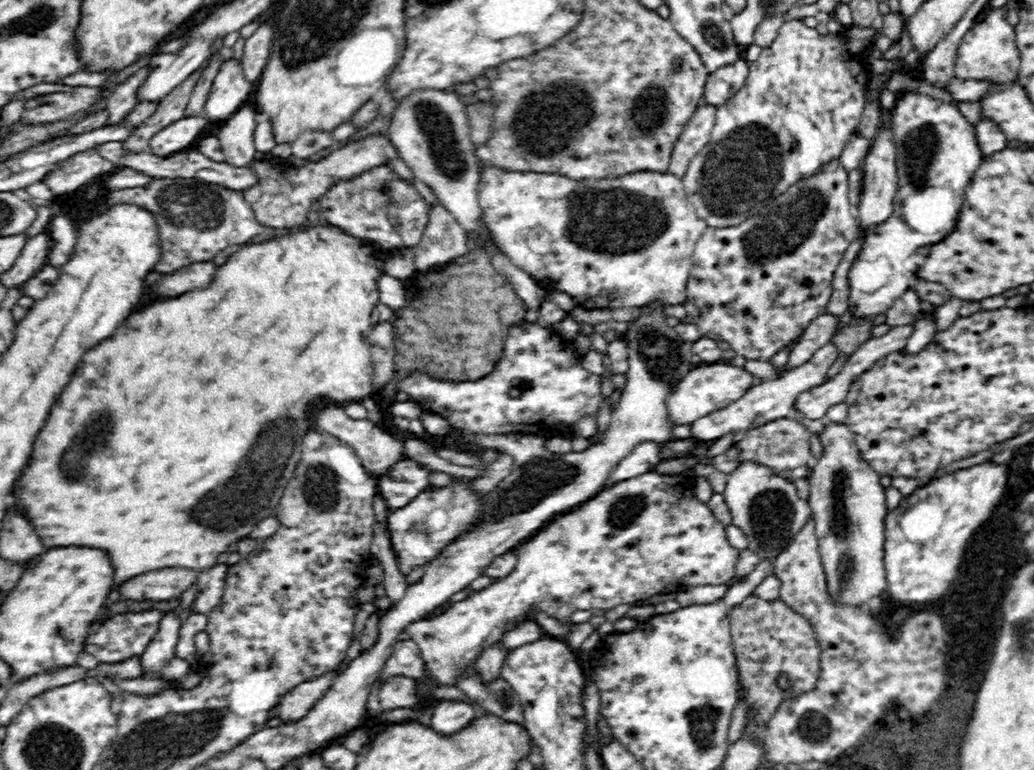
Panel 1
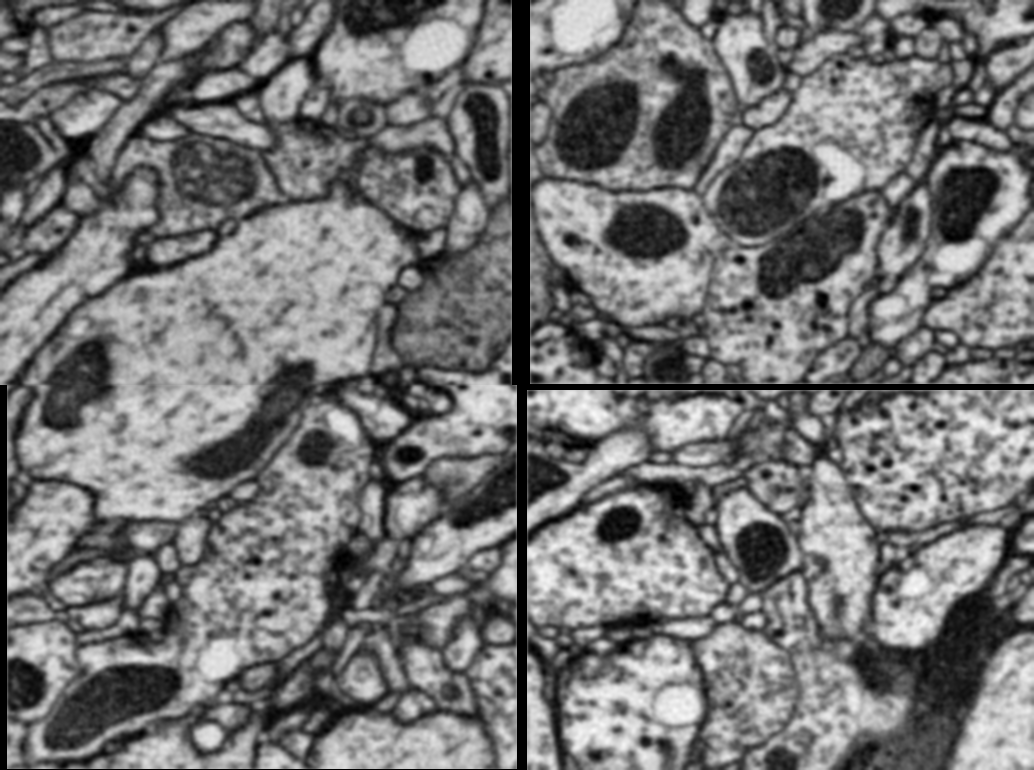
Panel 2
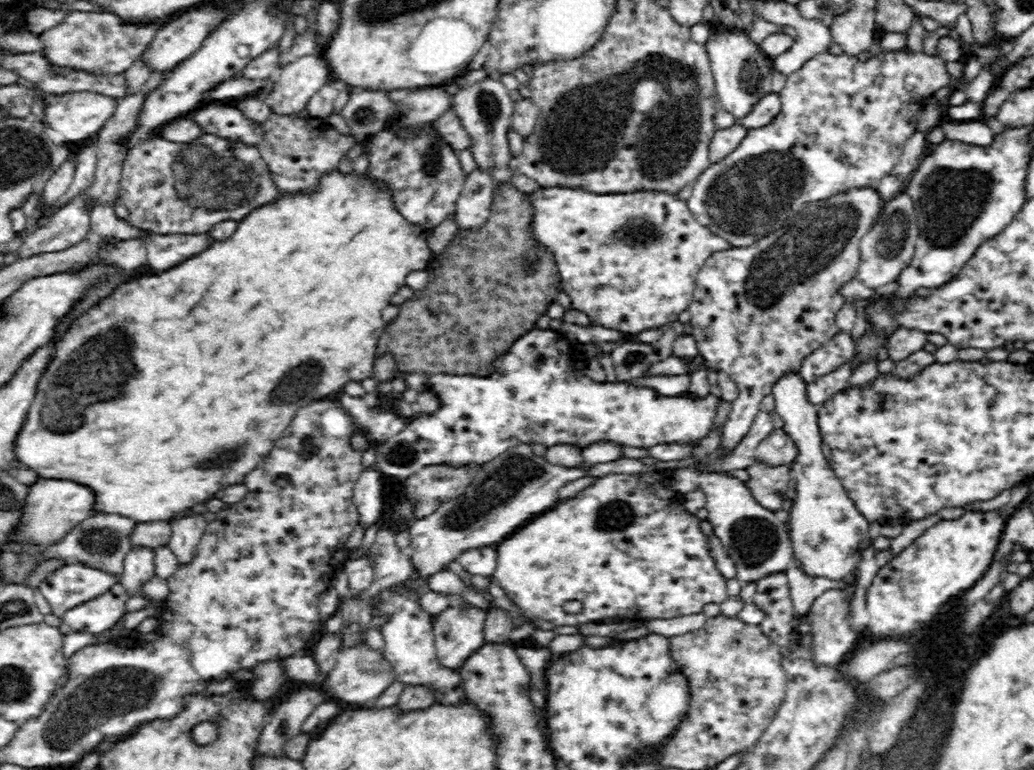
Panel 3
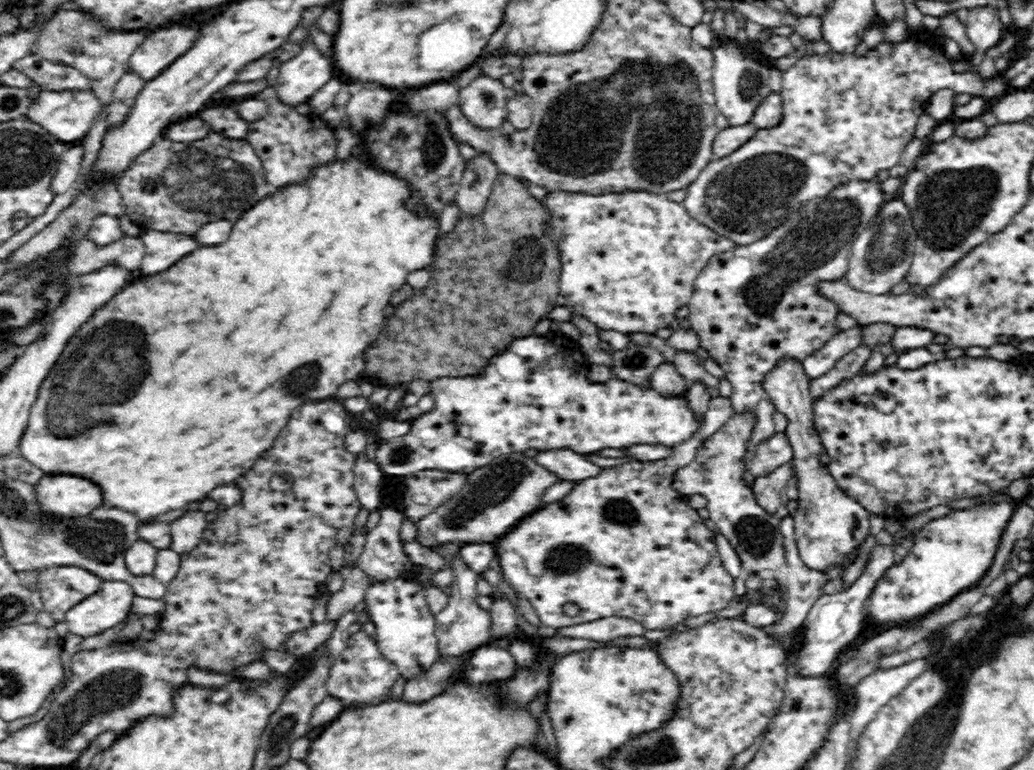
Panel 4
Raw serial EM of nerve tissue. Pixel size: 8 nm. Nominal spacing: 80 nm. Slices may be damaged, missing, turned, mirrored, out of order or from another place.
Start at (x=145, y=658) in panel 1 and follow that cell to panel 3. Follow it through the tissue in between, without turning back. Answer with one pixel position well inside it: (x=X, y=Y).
(x=138, y=569)

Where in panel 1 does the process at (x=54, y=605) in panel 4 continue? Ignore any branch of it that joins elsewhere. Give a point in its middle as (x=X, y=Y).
(x=121, y=637)

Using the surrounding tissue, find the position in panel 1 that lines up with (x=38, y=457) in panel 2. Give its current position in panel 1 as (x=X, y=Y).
(x=57, y=520)

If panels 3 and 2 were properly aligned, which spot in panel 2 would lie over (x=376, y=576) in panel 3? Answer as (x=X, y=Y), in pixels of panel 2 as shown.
(x=382, y=574)

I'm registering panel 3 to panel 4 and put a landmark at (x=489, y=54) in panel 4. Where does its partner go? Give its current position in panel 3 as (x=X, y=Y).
(x=489, y=54)

